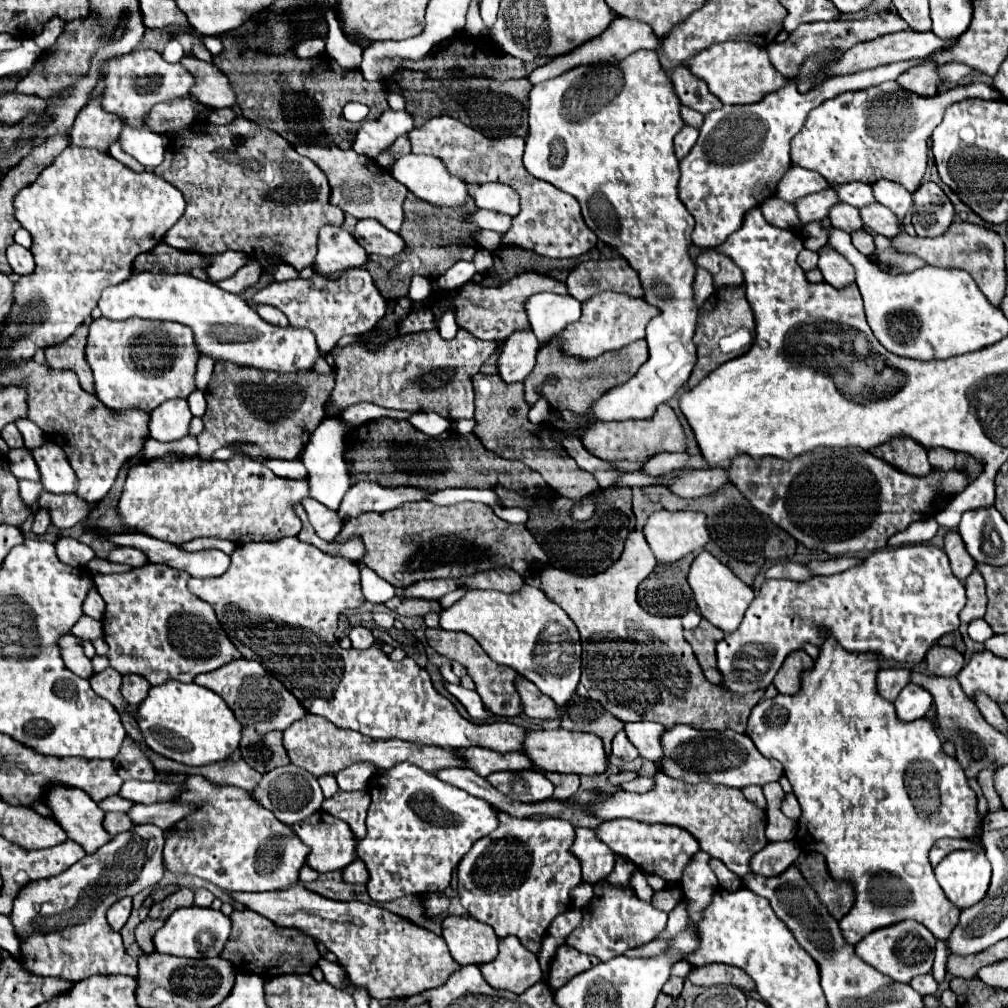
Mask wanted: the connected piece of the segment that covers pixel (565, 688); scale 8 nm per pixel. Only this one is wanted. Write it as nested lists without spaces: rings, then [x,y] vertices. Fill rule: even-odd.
[[[525,585],[519,593],[467,591],[455,605],[441,611],[439,627],[471,635],[495,663],[519,671],[559,707],[565,707],[577,689],[581,673],[579,631],[569,615],[537,587]]]

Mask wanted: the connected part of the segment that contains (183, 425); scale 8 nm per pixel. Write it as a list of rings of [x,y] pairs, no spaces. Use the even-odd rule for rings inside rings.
[[[185,399],[165,401],[151,412],[149,437],[161,443],[179,441],[188,435],[191,419],[193,415],[187,411]]]

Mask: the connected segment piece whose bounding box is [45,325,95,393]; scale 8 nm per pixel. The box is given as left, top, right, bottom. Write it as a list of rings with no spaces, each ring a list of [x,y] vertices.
[[[81,325],[73,337],[63,341],[63,345],[45,349],[45,359],[51,369],[71,369],[77,373],[81,387],[87,393],[95,393],[93,373],[85,359],[85,345],[87,345],[87,327]]]

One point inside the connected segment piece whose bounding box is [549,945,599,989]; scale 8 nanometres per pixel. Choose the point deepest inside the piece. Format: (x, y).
(568, 962)

